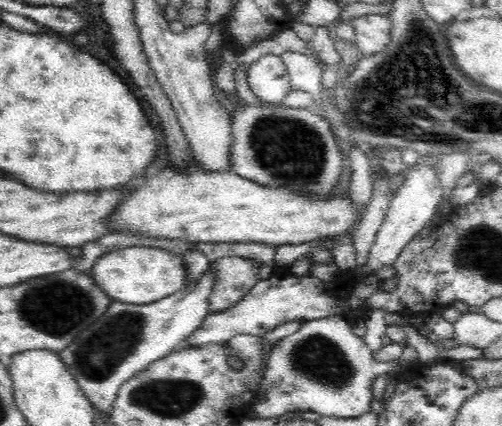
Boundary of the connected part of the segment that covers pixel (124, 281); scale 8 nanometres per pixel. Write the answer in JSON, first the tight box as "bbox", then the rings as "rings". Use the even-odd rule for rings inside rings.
{"bbox":[88,246,186,304],"rings":[[[131,246],[104,254],[88,273],[112,300],[128,304],[148,304],[178,292],[185,285],[186,263],[182,256],[168,250]]]}

